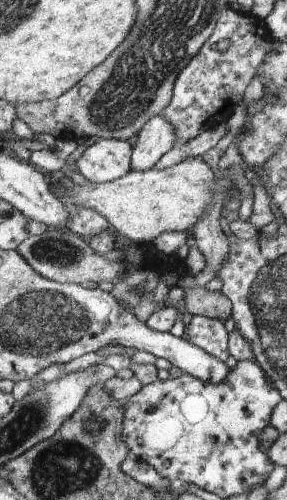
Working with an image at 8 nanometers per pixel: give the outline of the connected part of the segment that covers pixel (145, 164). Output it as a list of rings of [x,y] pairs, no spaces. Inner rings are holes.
[[[162,115],[154,117],[133,140],[131,170],[147,171],[155,168],[168,151],[176,147],[177,130]]]

